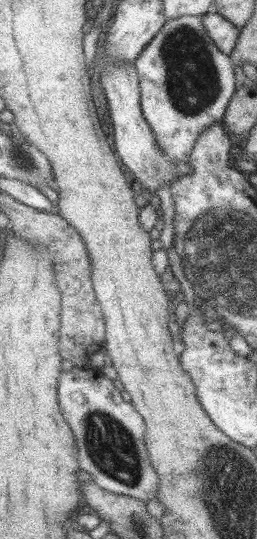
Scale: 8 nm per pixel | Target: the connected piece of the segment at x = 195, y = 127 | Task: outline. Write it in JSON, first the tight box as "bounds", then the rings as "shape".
{"bounds":[133,18,236,163],"shape":[[[201,18],[164,20],[159,32],[135,56],[133,62],[140,88],[140,108],[144,120],[154,134],[158,147],[171,163],[189,162],[188,154],[201,130],[211,124],[221,124],[227,104],[236,90],[234,64],[229,55],[223,54],[207,36]]]}

